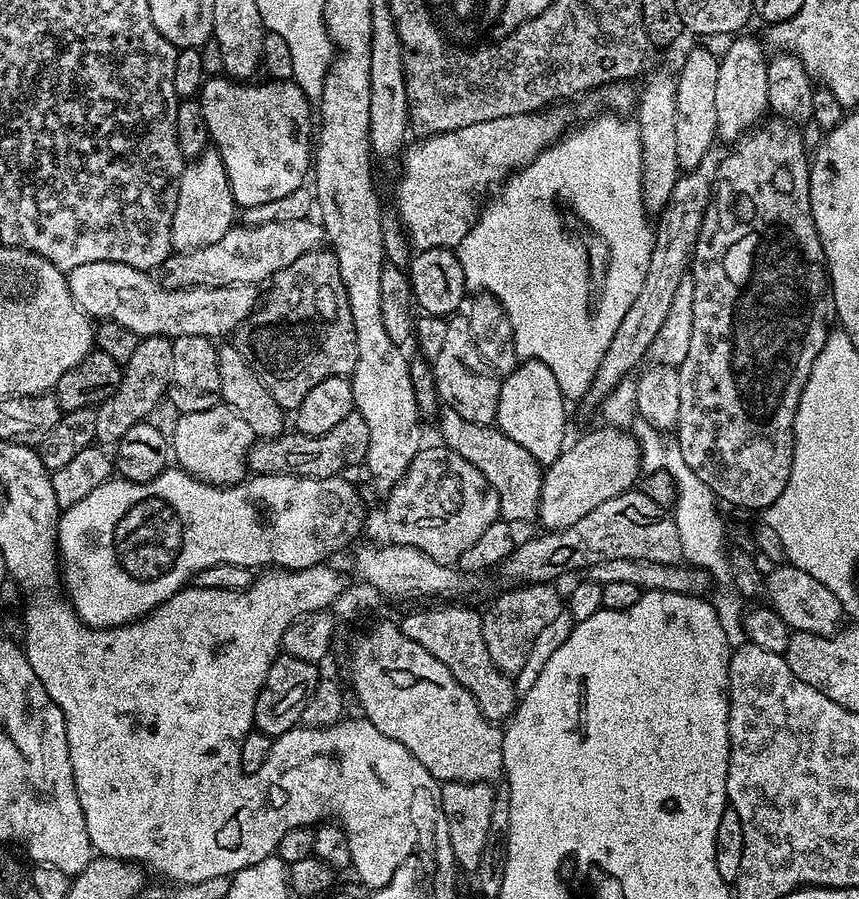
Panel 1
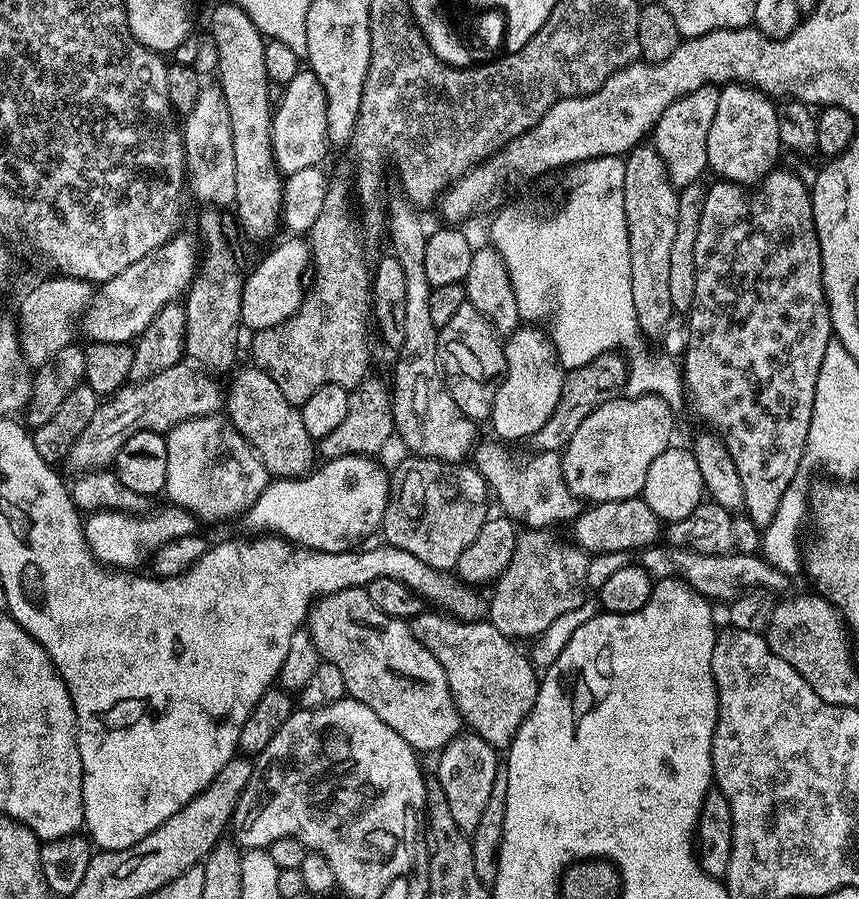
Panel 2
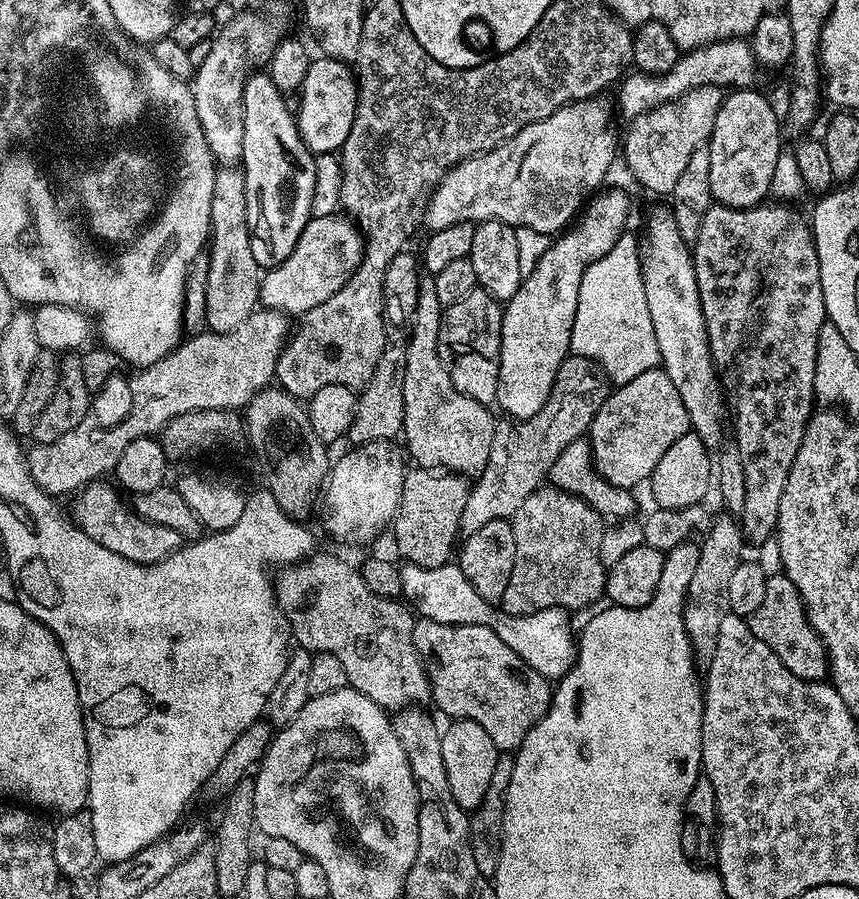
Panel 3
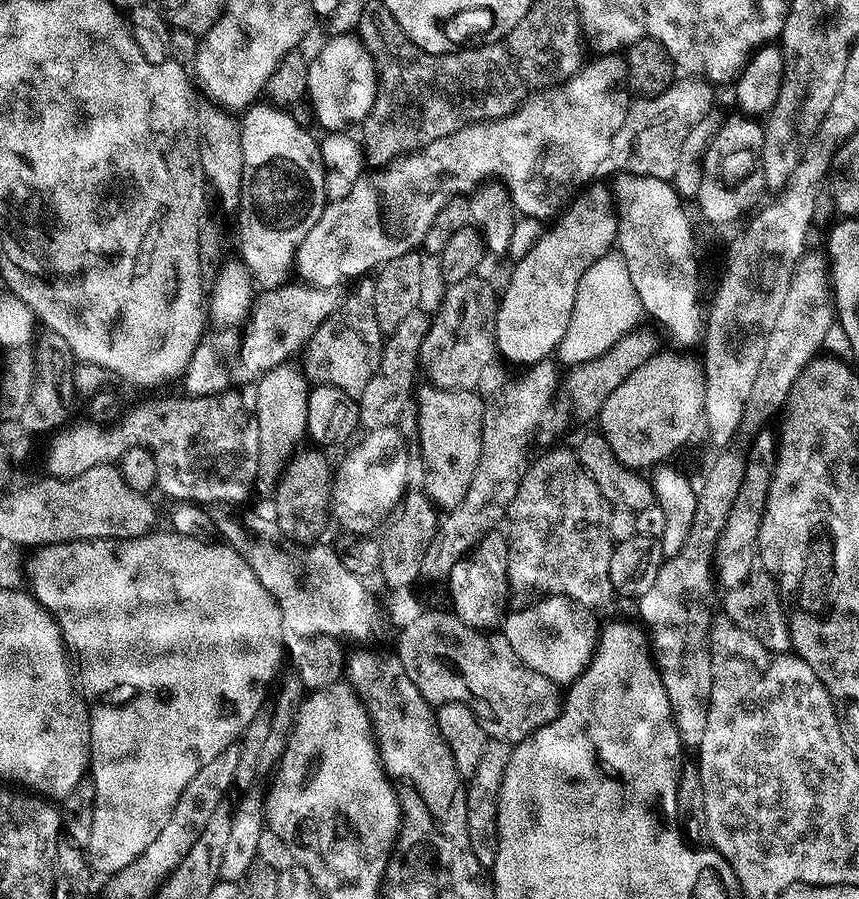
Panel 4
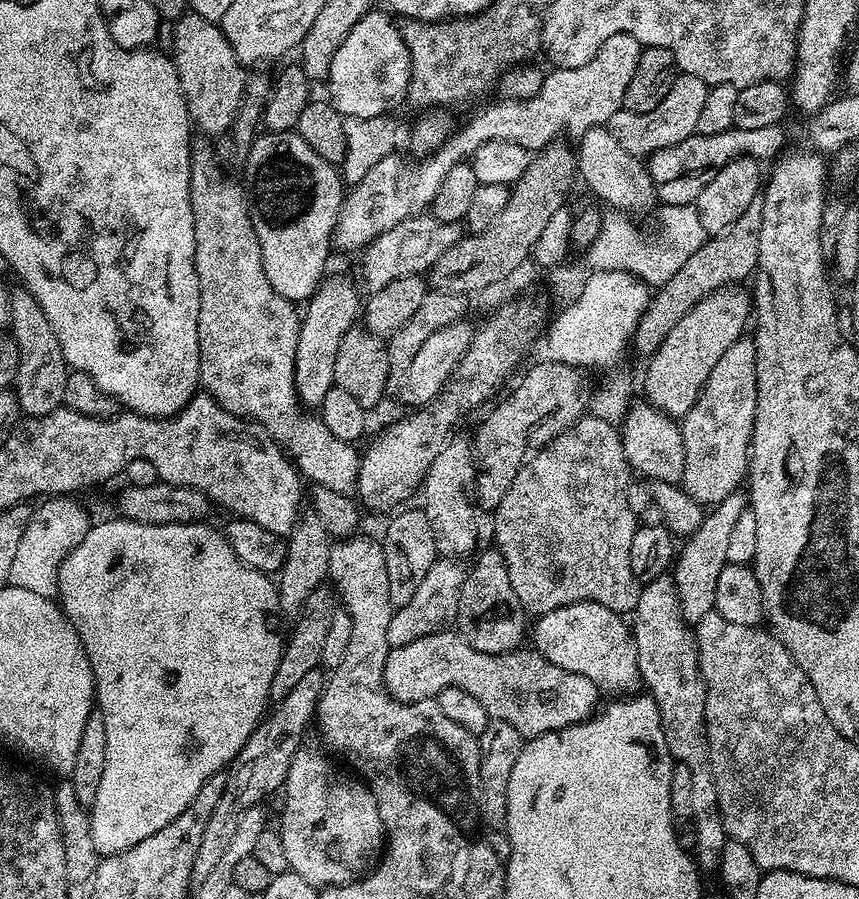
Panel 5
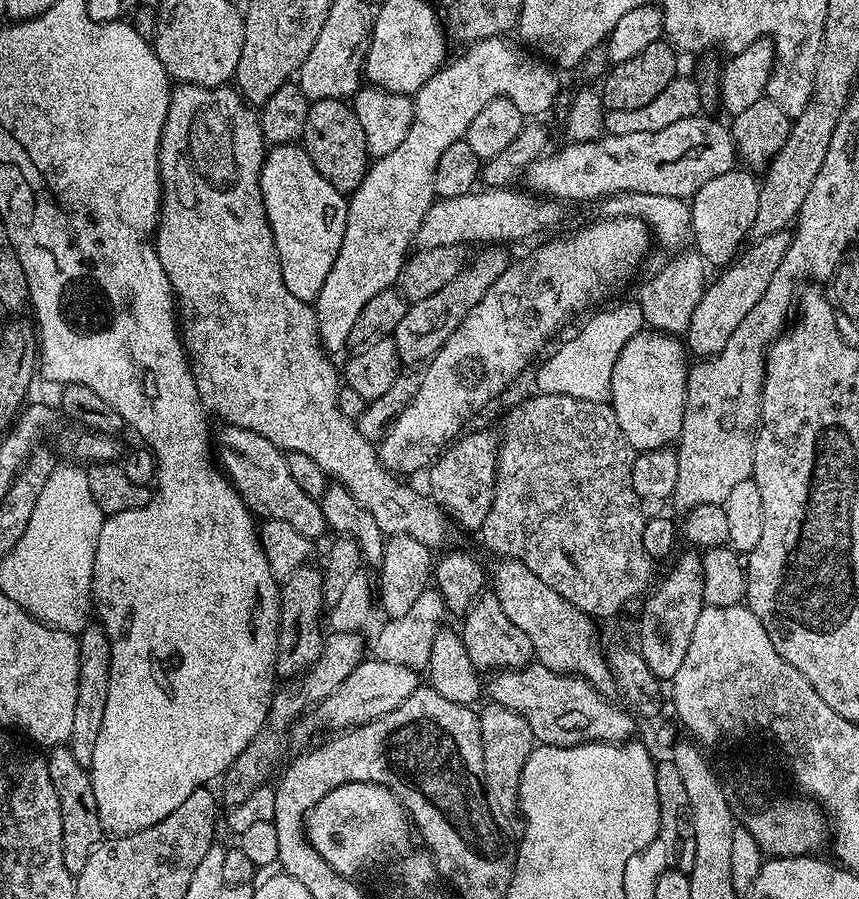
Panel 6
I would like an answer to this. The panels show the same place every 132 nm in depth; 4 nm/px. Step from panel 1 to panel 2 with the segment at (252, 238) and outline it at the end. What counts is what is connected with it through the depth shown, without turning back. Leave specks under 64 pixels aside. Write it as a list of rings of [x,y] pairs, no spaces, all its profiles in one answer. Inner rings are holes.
[[[181,230],[171,236],[158,250],[152,251],[144,258],[140,258],[133,265],[122,270],[122,274],[116,275],[102,286],[104,298],[108,302],[114,302],[107,306],[107,314],[104,318],[104,332],[102,338],[110,342],[131,343],[140,336],[142,330],[150,324],[156,315],[168,304],[175,304],[187,293],[192,283],[198,276],[198,260],[196,264],[196,240],[187,230]]]

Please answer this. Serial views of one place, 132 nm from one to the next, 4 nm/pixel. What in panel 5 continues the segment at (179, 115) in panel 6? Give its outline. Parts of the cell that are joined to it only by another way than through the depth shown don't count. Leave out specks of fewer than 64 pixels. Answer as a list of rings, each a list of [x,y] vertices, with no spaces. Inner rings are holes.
[[[196,144],[195,147],[191,149],[191,155],[190,202],[192,203],[192,213],[194,214],[194,242],[196,243],[194,266],[198,274],[198,290],[200,291],[200,305],[198,306],[198,350],[200,351],[199,387],[203,389],[207,395],[213,396],[218,402],[218,406],[222,406],[230,414],[242,416],[246,420],[254,421],[267,435],[271,436],[272,439],[284,449],[305,481],[312,480],[311,483],[313,485],[321,484],[330,490],[338,490],[345,494],[351,493],[356,487],[361,453],[358,451],[358,448],[356,452],[357,445],[355,443],[343,440],[342,438],[334,438],[334,434],[330,434],[330,430],[326,430],[326,426],[321,420],[313,415],[311,411],[305,410],[298,403],[295,388],[295,350],[296,347],[298,347],[301,313],[293,301],[279,296],[274,290],[274,286],[270,286],[270,282],[266,278],[266,270],[262,266],[262,252],[258,246],[258,234],[254,234],[254,226],[248,213],[246,189],[239,179],[231,180],[231,178],[216,165],[216,156],[206,145],[200,144],[197,146]]]

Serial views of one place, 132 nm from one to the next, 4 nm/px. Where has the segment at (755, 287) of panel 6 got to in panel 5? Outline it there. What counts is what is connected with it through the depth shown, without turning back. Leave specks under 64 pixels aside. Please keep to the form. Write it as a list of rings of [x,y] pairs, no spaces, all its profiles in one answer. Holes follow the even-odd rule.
[[[744,286],[715,288],[710,295],[701,298],[680,319],[678,326],[674,326],[674,330],[670,330],[670,334],[666,334],[662,346],[658,346],[658,350],[653,352],[647,361],[648,369],[644,372],[644,392],[648,395],[645,396],[647,403],[653,404],[659,412],[664,412],[668,416],[683,418],[694,406],[694,402],[698,402],[700,391],[706,386],[706,382],[710,378],[710,370],[714,370],[718,358],[722,358],[722,354],[726,354],[726,350],[730,350],[733,342],[745,335],[744,323],[747,320],[749,323],[753,312],[752,297],[749,289],[744,289]]]

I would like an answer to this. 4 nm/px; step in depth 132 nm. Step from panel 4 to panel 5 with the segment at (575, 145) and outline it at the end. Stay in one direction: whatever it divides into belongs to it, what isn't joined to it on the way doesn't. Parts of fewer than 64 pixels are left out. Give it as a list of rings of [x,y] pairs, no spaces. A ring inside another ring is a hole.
[[[629,32],[610,34],[606,42],[586,62],[577,68],[556,68],[545,75],[541,88],[528,99],[505,98],[489,108],[484,108],[469,124],[458,127],[436,151],[425,155],[419,162],[411,164],[400,154],[382,158],[362,178],[362,182],[351,185],[345,195],[344,205],[340,207],[338,222],[332,231],[332,246],[338,253],[363,250],[383,232],[389,232],[398,222],[411,216],[421,215],[431,205],[442,178],[456,164],[465,163],[476,155],[478,146],[491,140],[508,140],[529,150],[539,150],[553,143],[563,132],[579,138],[591,128],[607,125],[608,119],[624,108],[626,86],[638,70],[638,58],[642,45]]]

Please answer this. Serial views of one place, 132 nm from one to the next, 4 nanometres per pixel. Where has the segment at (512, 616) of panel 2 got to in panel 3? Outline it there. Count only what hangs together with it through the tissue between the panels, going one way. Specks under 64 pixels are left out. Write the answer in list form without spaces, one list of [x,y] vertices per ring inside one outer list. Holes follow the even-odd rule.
[[[541,486],[518,506],[510,523],[516,543],[516,565],[502,601],[508,615],[524,616],[547,608],[585,608],[605,595],[606,567],[599,557],[599,546],[606,520],[587,502],[561,488]]]

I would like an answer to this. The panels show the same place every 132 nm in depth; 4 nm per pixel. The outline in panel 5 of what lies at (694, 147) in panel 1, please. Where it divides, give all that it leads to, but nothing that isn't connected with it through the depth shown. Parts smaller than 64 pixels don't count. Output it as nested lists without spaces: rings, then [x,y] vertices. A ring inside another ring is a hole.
[[[677,75],[674,86],[670,86],[670,94],[666,94],[666,98],[662,98],[662,102],[654,106],[654,110],[649,112],[621,110],[608,119],[606,126],[631,156],[651,157],[653,152],[674,146],[696,132],[709,87],[709,84],[702,82],[702,78]]]

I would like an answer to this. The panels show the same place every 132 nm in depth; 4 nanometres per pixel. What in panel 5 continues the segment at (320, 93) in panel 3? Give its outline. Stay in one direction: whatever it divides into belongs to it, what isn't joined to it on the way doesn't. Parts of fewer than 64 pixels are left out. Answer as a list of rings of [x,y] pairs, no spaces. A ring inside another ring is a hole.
[[[373,10],[360,19],[358,26],[354,26],[354,30],[350,30],[350,34],[346,34],[346,42],[342,42],[342,46],[338,46],[338,50],[334,54],[334,62],[330,62],[330,70],[326,77],[329,92],[327,95],[330,97],[331,104],[345,118],[349,116],[374,118],[389,115],[393,111],[391,108],[395,104],[405,103],[408,95],[408,83],[412,73],[408,47],[402,38],[397,21],[387,11],[384,11],[385,13],[380,11]]]

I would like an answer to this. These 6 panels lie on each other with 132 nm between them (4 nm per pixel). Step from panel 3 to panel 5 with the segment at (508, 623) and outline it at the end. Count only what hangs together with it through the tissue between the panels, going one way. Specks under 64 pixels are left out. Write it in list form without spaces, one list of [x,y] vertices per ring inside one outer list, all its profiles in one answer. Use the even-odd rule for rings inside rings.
[[[583,600],[543,613],[534,626],[535,651],[556,666],[590,678],[601,691],[632,694],[641,685],[637,642],[629,623],[601,603]]]

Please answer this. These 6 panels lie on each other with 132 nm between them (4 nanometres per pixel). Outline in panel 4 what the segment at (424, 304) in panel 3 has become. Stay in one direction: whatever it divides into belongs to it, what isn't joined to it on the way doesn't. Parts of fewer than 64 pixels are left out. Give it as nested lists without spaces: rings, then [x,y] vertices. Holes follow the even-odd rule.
[[[431,386],[422,388],[418,392],[420,417],[416,420],[416,432],[420,435],[420,460],[424,463],[422,488],[437,509],[451,510],[459,507],[466,498],[474,466],[478,466],[478,458],[482,454],[482,422],[486,400],[485,397],[476,396],[480,394],[475,391],[443,392]]]

